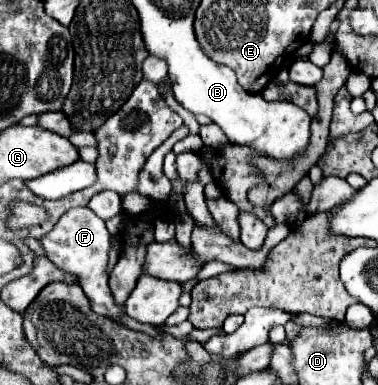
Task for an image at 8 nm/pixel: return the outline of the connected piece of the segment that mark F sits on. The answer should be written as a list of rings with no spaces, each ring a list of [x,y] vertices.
[[[71,208],[65,212],[59,222],[53,226],[49,234],[41,238],[45,256],[65,274],[71,274],[79,280],[85,296],[91,300],[93,312],[101,316],[109,316],[111,320],[119,320],[123,308],[113,304],[111,290],[107,286],[107,260],[111,250],[111,234],[105,228],[105,222],[91,208]]]

